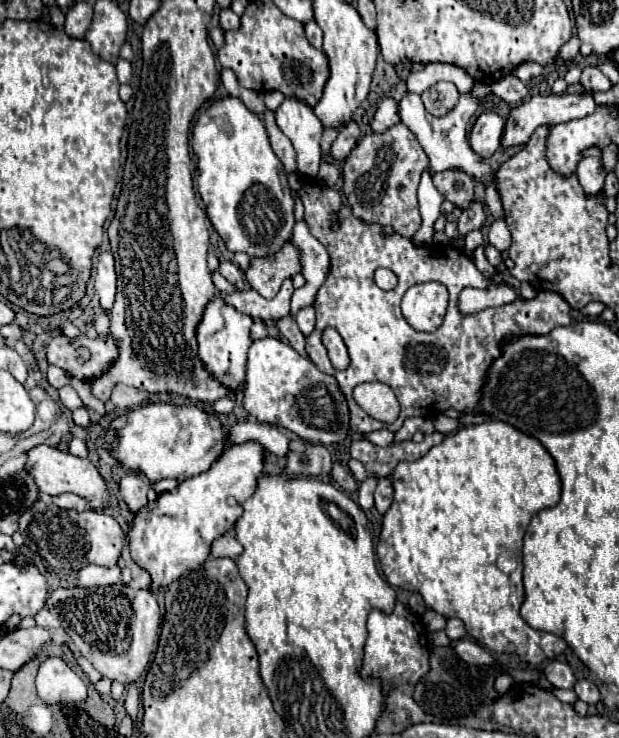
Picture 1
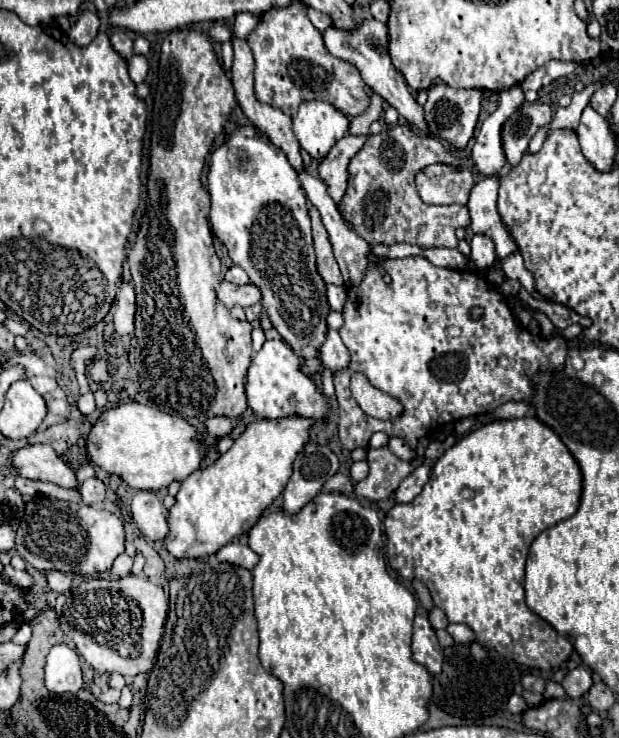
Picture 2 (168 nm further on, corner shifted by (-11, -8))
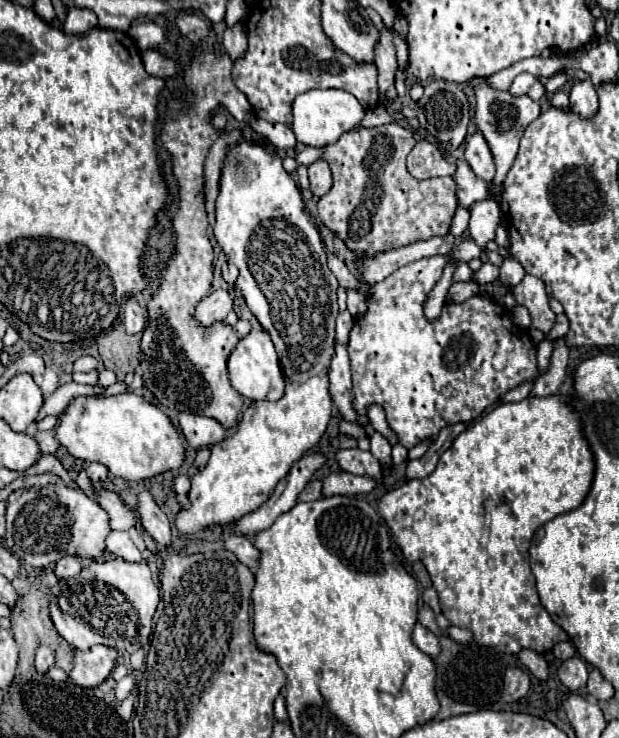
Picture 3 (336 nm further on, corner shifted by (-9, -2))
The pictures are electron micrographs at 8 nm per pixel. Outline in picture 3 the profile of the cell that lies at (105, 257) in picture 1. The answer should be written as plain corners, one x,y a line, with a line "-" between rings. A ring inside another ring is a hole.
128,298
124,302
124,326
128,334
140,334
146,326
146,316
144,310
138,306
138,302
134,298

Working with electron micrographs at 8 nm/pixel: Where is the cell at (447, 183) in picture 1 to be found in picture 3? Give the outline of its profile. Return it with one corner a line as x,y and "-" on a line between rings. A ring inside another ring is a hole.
418,140
412,152
408,154
408,170
418,180
454,174
454,166
450,166
442,158
440,150
428,140

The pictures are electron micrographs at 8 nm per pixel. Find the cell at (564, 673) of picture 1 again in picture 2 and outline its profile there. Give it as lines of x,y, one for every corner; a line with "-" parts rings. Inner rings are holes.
576,668
576,670
570,670
564,680
562,680
562,686
566,690
566,694
570,698
580,698
584,696
592,686
592,675
588,669

